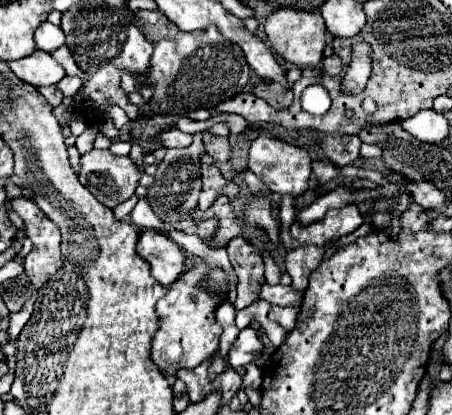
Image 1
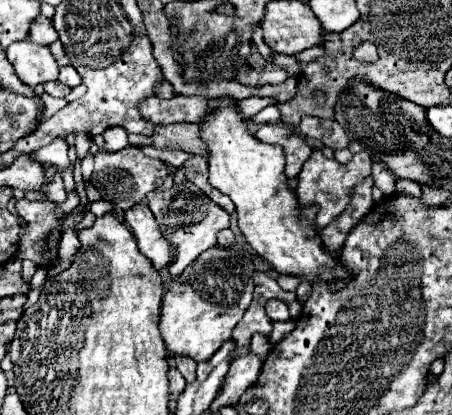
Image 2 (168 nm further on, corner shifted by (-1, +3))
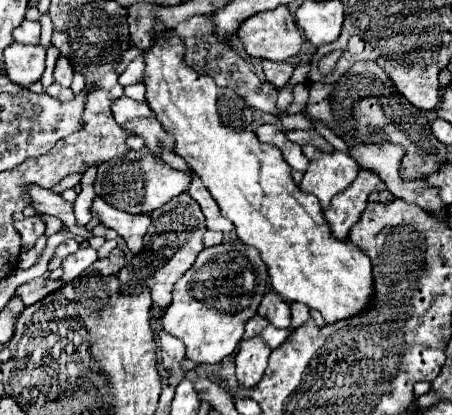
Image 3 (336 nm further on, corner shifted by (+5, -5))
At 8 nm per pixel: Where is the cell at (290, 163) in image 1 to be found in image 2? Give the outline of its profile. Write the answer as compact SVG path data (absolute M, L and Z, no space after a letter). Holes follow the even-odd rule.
M262 124L256 132L256 138L266 144L276 144L284 150L286 156L286 178L296 178L304 166L304 162L310 158L312 150L304 142L304 138L284 124Z

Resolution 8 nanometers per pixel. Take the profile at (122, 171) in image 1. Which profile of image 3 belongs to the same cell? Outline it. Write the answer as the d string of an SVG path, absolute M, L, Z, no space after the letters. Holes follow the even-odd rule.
M144 146L140 150L128 150L122 158L114 158L98 166L96 174L96 194L104 198L110 206L128 214L150 214L170 202L174 196L188 192L190 172L174 170L172 166L158 162L156 156Z

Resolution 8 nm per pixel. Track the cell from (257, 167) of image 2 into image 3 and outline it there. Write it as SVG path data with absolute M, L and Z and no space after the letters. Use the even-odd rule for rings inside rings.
M154 24L154 44L150 46L150 50L144 52L144 84L146 84L146 102L148 106L152 108L154 116L160 120L162 128L174 138L174 154L182 156L188 164L188 168L200 176L200 180L204 182L204 186L208 188L208 192L212 194L212 198L216 200L216 204L220 206L220 212L224 218L228 218L234 226L236 226L236 234L242 242L258 248L262 260L266 260L266 266L268 266L268 274L270 274L270 284L274 288L274 292L278 292L286 302L302 302L314 310L318 310L322 316L324 316L324 322L326 324L336 324L338 320L346 320L346 318L352 318L352 316L358 316L362 314L370 304L372 304L372 298L374 298L374 276L372 276L372 262L368 258L366 252L362 252L362 248L354 248L356 244L350 244L350 242L340 242L338 238L334 240L332 236L332 230L322 214L322 208L320 208L320 202L316 196L312 194L306 194L302 192L294 180L292 180L292 168L286 164L286 160L282 158L282 152L278 152L278 148L274 144L264 144L256 138L254 134L254 128L252 128L252 108L236 94L232 92L230 88L220 88L216 86L216 82L212 78L206 78L198 72L194 72L186 62L184 62L184 42L180 40L178 34L174 34L170 28L164 28L162 24Z

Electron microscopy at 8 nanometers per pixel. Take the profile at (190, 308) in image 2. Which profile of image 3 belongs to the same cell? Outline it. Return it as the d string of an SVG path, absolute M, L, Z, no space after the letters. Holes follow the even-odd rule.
M228 240L204 248L192 268L176 282L172 304L162 318L162 328L186 344L186 358L192 362L220 364L238 348L244 324L256 314L268 288L268 268L254 246Z

